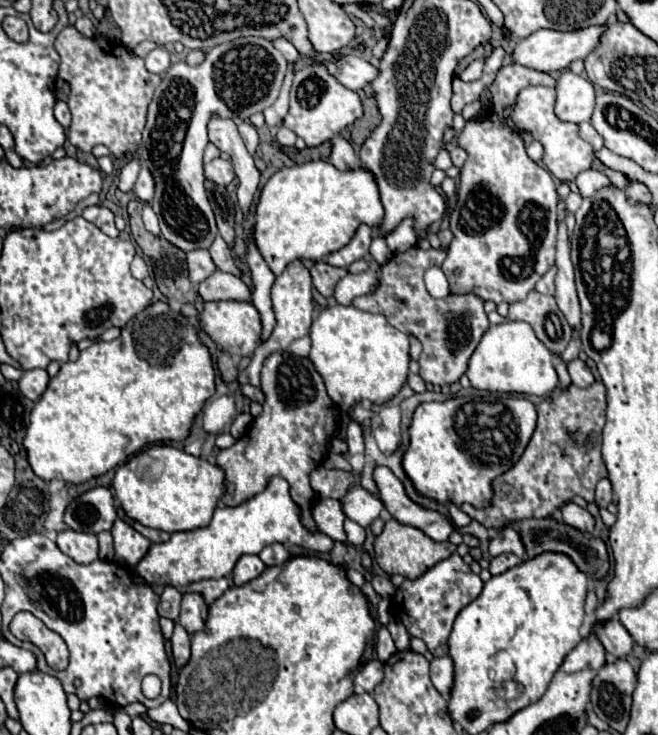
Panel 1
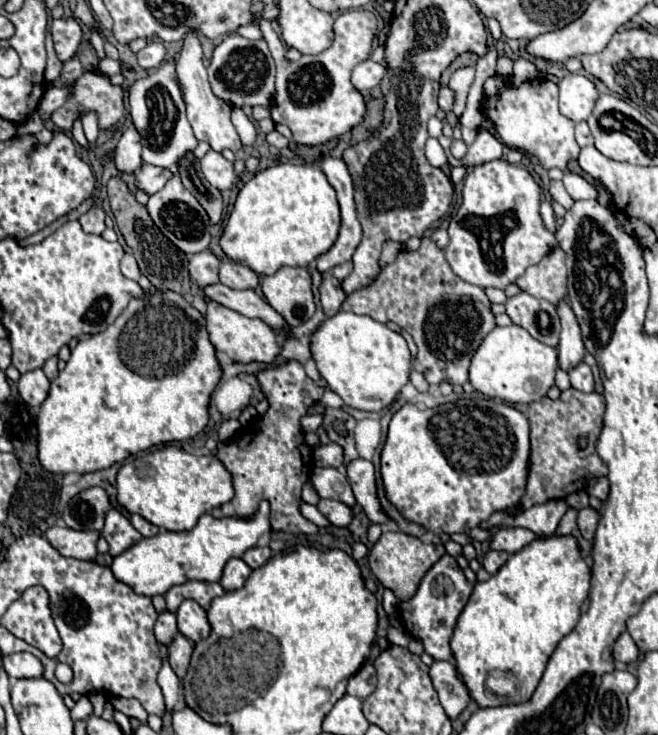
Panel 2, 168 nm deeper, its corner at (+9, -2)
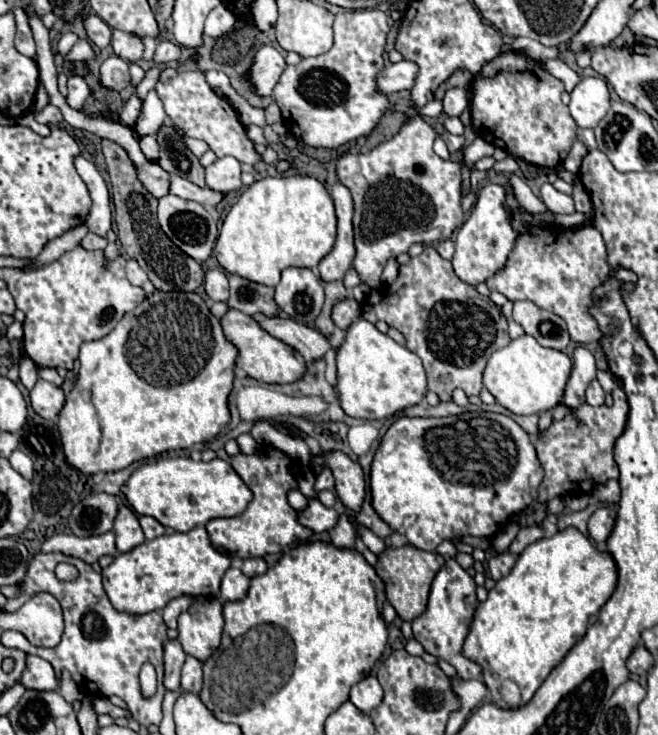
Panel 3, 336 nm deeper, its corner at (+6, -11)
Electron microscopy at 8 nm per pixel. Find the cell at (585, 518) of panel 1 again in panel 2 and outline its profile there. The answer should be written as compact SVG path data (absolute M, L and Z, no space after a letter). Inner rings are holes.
M585 507L585 509L581 509L581 511L579 511L577 525L579 525L581 535L583 535L585 539L589 539L589 541L591 541L591 539L595 537L595 529L597 529L599 517L601 517L601 513L599 513L599 511L595 511L593 507Z

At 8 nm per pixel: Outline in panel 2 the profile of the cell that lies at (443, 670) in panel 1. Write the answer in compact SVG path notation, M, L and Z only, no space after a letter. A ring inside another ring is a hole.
M435 661L431 665L431 679L445 713L449 719L457 719L471 701L469 689L463 683L459 671L449 661Z

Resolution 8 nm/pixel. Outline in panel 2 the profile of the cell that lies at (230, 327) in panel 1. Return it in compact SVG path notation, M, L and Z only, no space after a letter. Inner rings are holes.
M209 301L205 317L207 317L207 329L209 329L211 343L217 347L217 351L227 353L233 361L239 361L239 363L253 363L253 361L273 363L277 359L277 355L281 353L281 345L277 343L277 335L261 319L249 319L249 317L217 303L217 301Z

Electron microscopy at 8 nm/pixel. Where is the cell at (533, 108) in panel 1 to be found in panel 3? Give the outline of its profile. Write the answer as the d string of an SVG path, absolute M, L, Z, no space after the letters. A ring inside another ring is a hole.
M516 52L500 54L492 62L488 62L478 76L474 76L472 90L474 90L472 126L480 138L506 150L510 156L522 158L524 162L540 166L540 168L556 168L564 162L572 144L578 138L578 126L572 120L568 106L564 106L560 100L564 92L562 82L550 76L538 62Z

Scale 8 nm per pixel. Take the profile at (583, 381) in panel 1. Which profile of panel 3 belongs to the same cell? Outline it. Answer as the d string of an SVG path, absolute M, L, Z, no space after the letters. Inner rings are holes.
M592 380L586 388L586 402L590 406L602 406L604 404L604 390L602 386L598 384L598 380Z

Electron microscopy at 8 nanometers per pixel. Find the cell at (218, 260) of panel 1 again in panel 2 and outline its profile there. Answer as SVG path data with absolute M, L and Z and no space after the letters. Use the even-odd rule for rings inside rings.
M235 261L221 263L219 279L223 285L231 289L257 289L259 287L259 275L251 271L249 267Z

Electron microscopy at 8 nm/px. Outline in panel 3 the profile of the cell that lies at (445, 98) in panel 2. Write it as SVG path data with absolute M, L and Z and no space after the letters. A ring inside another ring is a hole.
M432 100L422 108L415 108L415 110L420 115L423 115L423 116L425 115L432 118L438 118L439 115L443 112L443 106L441 101Z

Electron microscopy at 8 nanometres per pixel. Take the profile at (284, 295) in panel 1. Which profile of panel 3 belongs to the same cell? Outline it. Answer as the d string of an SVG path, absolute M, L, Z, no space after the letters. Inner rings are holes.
M286 268L282 272L282 280L276 284L274 290L276 290L274 300L276 300L278 308L288 314L288 318L292 318L294 322L306 324L306 326L314 324L314 320L318 318L320 308L324 304L324 290L322 290L322 286L320 286L320 282L312 270L308 270L308 268Z

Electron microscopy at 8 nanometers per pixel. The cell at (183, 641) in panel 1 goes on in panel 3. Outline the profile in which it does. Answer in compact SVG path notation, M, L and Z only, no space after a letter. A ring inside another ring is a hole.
M188 656L184 666L182 666L182 682L180 682L184 692L192 692L199 695L202 688L202 662L196 660L194 656Z

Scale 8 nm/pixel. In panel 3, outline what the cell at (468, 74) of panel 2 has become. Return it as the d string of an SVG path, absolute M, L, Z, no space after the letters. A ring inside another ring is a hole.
M450 88L442 100L444 104L444 112L448 116L460 116L462 110L468 106L466 102L466 92L462 88Z

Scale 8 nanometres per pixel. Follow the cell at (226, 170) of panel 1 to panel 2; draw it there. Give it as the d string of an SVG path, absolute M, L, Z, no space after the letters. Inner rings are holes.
M209 151L203 159L201 159L201 169L205 179L217 187L219 191L223 189L231 189L233 183L237 181L237 175L233 171L233 163L227 161L219 151Z

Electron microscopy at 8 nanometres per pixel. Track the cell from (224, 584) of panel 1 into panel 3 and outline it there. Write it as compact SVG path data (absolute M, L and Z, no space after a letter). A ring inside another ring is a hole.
M184 594L184 596L174 598L174 600L162 610L162 618L164 618L164 622L166 622L168 628L176 628L176 626L178 626L178 616L192 604L192 600L194 600L194 596Z

